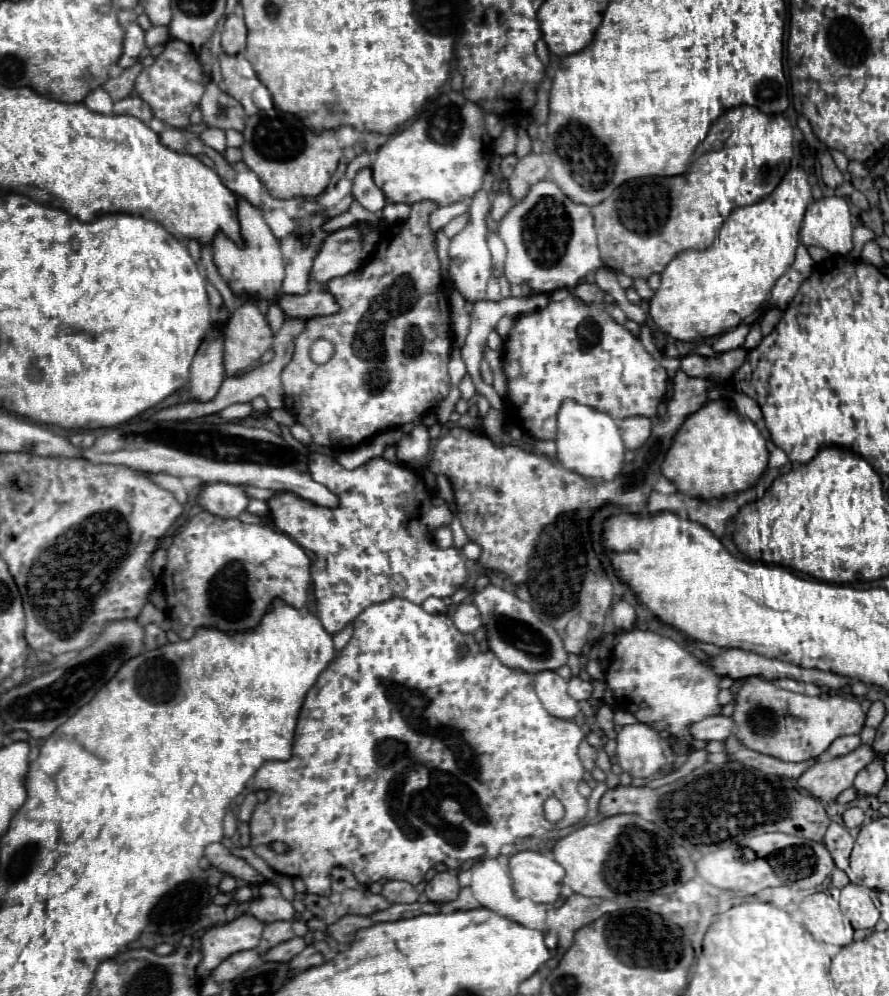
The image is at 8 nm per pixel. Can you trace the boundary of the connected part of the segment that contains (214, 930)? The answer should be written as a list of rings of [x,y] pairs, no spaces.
[[[243,913],[231,923],[217,925],[205,931],[205,935],[201,937],[203,961],[197,967],[197,975],[205,979],[229,955],[245,949],[255,949],[259,945],[263,927],[265,927],[263,921]]]

